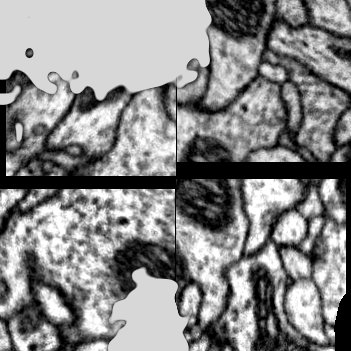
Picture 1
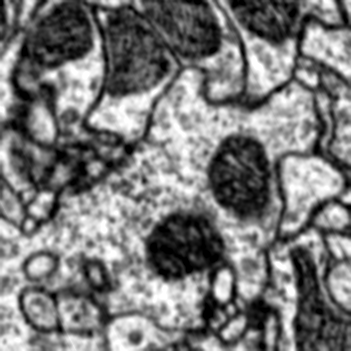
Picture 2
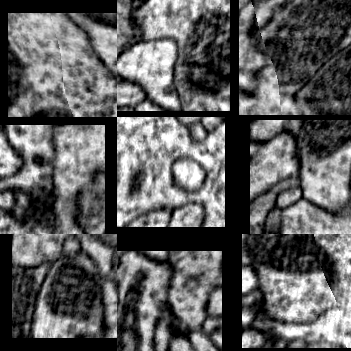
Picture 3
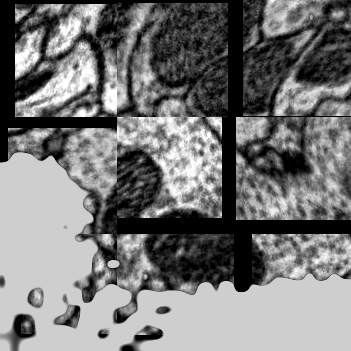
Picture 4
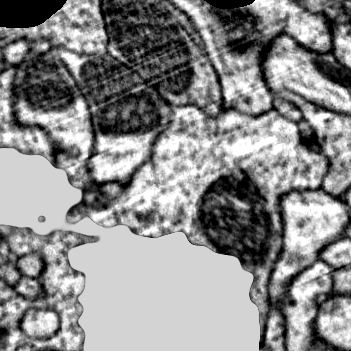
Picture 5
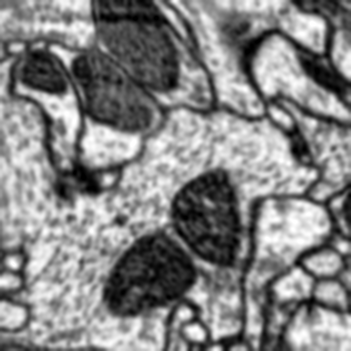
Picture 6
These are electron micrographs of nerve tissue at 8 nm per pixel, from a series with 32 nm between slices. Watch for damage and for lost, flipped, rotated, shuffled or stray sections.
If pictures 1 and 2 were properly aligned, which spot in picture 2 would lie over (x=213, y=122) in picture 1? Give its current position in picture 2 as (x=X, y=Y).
(x=247, y=122)

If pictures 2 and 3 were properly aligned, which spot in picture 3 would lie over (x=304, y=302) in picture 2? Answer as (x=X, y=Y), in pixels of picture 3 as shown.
(x=134, y=315)

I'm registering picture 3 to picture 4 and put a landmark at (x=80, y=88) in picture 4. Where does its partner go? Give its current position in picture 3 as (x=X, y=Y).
(x=284, y=172)

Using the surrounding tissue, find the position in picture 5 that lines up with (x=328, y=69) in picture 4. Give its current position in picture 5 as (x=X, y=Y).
(x=44, y=98)

